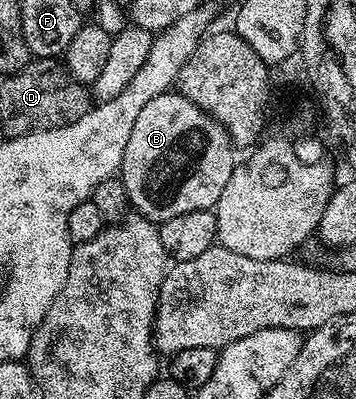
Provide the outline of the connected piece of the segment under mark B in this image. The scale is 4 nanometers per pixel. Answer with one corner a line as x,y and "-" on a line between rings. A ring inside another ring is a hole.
167,92
156,96
156,100
148,100
146,107
140,111
140,116
136,116
136,125
132,128
132,136
128,136
128,148
124,148
120,177
130,197
131,207
141,217
148,218
155,224
161,224
172,220
172,216
184,216
184,212
214,210
220,200
220,192
224,192
224,184
228,184
228,176
232,176
232,172
234,171
236,165
234,153
236,153
236,147
234,141
230,138
229,132
208,111
200,109
196,104
192,104
192,100
188,100
183,94

